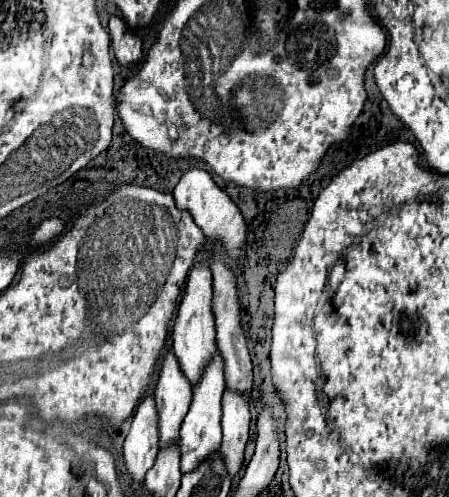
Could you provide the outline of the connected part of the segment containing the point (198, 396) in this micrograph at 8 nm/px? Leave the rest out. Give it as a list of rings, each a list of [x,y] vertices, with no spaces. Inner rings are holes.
[[[219,352],[213,354],[211,362],[203,368],[199,382],[193,386],[193,398],[189,412],[181,426],[181,472],[195,470],[213,450],[221,444],[221,396],[225,390],[225,374],[223,374],[223,356]]]

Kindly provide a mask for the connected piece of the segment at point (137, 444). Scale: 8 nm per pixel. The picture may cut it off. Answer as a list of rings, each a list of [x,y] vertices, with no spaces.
[[[145,396],[131,422],[131,430],[123,444],[123,456],[127,470],[135,480],[143,480],[147,470],[153,466],[157,450],[159,450],[159,424],[153,396]]]

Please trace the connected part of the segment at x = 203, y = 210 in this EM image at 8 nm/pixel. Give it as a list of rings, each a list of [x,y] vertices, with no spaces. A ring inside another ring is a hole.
[[[189,168],[181,176],[179,184],[175,186],[173,198],[175,198],[177,208],[185,208],[185,210],[191,212],[191,216],[195,218],[197,226],[205,232],[205,236],[221,240],[223,246],[227,248],[227,252],[233,258],[237,258],[237,260],[243,258],[243,252],[241,252],[241,248],[245,246],[245,222],[243,222],[243,216],[237,210],[237,206],[231,202],[231,198],[227,198],[227,194],[223,190],[219,190],[219,186],[213,182],[209,172],[205,172],[201,168]]]

